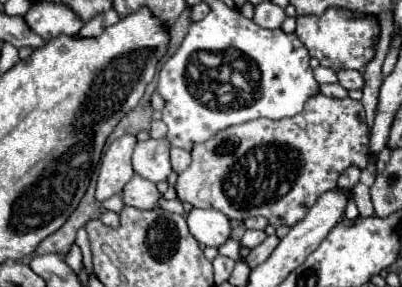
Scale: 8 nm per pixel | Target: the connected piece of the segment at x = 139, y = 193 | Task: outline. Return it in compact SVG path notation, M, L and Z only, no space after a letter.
M135 175L135 177L125 185L125 189L121 191L121 197L123 197L123 203L125 203L125 205L137 207L137 209L153 209L153 207L157 207L159 191L157 191L155 183L145 181L143 177Z

